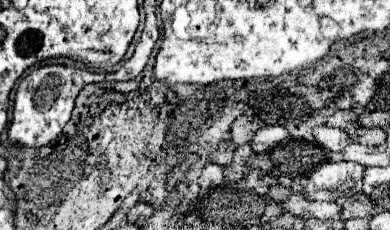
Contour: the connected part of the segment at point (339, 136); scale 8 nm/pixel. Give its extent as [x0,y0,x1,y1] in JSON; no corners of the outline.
[315,126,353,152]

